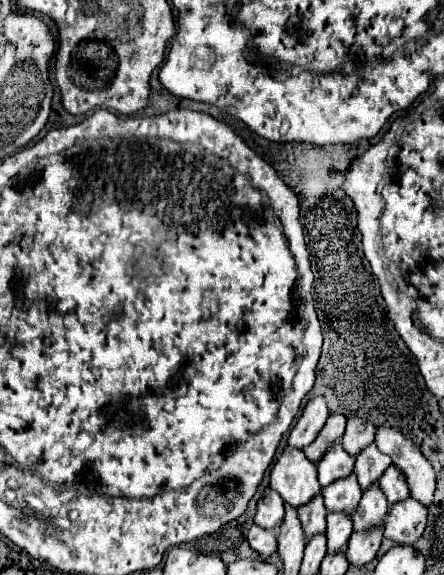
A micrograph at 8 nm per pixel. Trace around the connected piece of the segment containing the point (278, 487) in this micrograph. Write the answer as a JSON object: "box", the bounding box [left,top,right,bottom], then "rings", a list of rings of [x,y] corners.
{"box":[270,448,322,508],"rings":[[[286,448],[272,468],[270,488],[276,490],[286,504],[300,508],[322,492],[316,478],[316,466],[296,448]]]}

